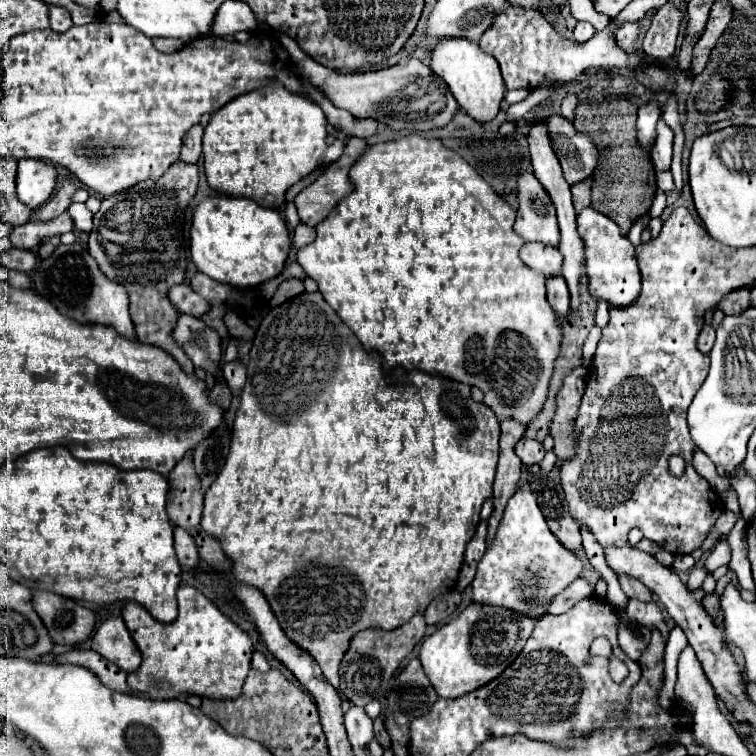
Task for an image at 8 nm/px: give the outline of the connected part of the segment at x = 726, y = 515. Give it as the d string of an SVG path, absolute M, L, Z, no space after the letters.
M724 510L724 512L720 514L720 518L716 520L716 524L712 526L712 530L716 530L716 532L720 534L720 538L724 538L724 536L732 530L734 522L736 522L736 516L734 516L730 510Z

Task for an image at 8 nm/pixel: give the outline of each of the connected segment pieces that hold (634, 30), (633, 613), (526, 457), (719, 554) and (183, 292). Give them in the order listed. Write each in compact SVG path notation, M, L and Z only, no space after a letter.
M624 22L624 24L620 24L620 28L616 30L616 44L622 50L632 52L636 48L638 32L640 32L640 22Z
M630 600L630 604L626 606L626 614L630 620L636 620L638 624L646 626L646 628L660 628L660 632L664 641L668 640L669 632L667 625L664 624L664 618L662 618L662 612L660 608L656 606L656 602L650 602L650 604L642 604L640 600Z
M522 438L522 440L516 444L516 454L520 456L520 460L522 460L526 466L530 466L530 464L542 462L546 450L544 450L544 446L542 446L540 442L530 440L530 438Z
M720 540L720 542L714 546L712 554L708 556L708 560L706 560L704 564L706 564L708 568L718 568L718 566L728 566L728 564L730 564L730 548L728 548L726 540Z
M188 284L172 286L168 290L168 298L180 314L190 314L198 318L208 310L208 302L202 300L202 296L198 296Z

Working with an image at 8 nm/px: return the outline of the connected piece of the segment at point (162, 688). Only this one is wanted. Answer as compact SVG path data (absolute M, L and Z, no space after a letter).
M181 584L177 589L176 597L179 612L178 618L172 624L154 620L150 616L150 612L134 600L126 602L126 606L122 608L122 618L144 658L142 666L134 674L128 674L128 682L130 682L132 690L148 696L152 700L176 698L180 694L196 694L196 696L208 696L208 698L240 696L242 684L250 670L250 658L252 658L252 640L250 640L248 632L244 632L226 614L222 614L220 608L194 586Z

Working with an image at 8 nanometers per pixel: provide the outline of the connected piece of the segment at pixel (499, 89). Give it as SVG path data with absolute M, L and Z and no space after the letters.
M440 38L430 52L430 68L442 80L446 80L460 108L476 122L490 122L498 114L500 102L506 94L506 86L502 84L498 62L490 54L486 54L476 42L468 38Z

